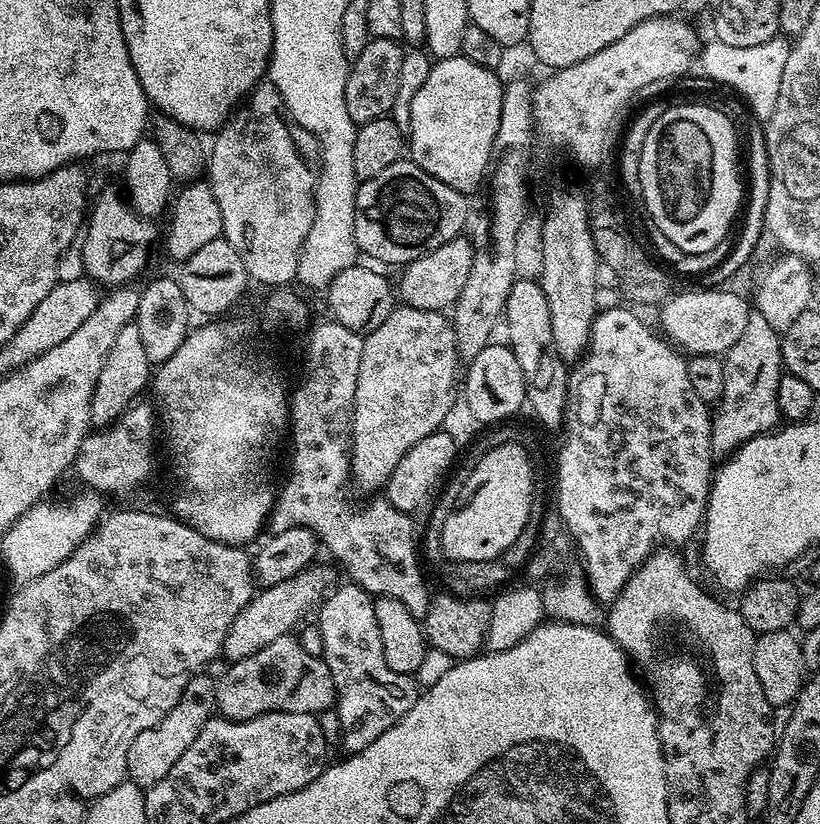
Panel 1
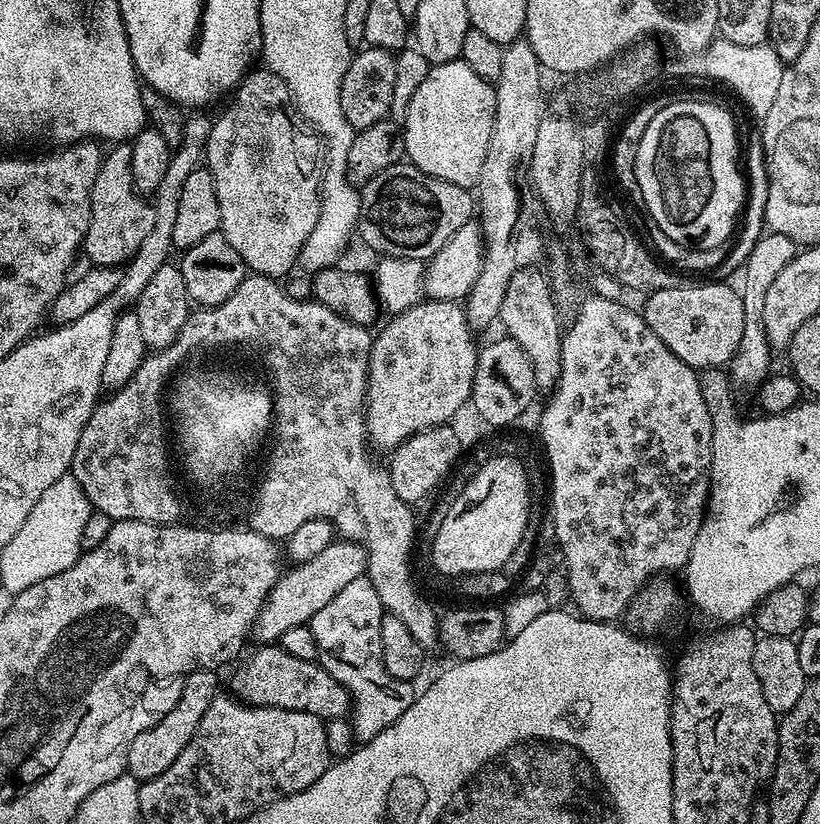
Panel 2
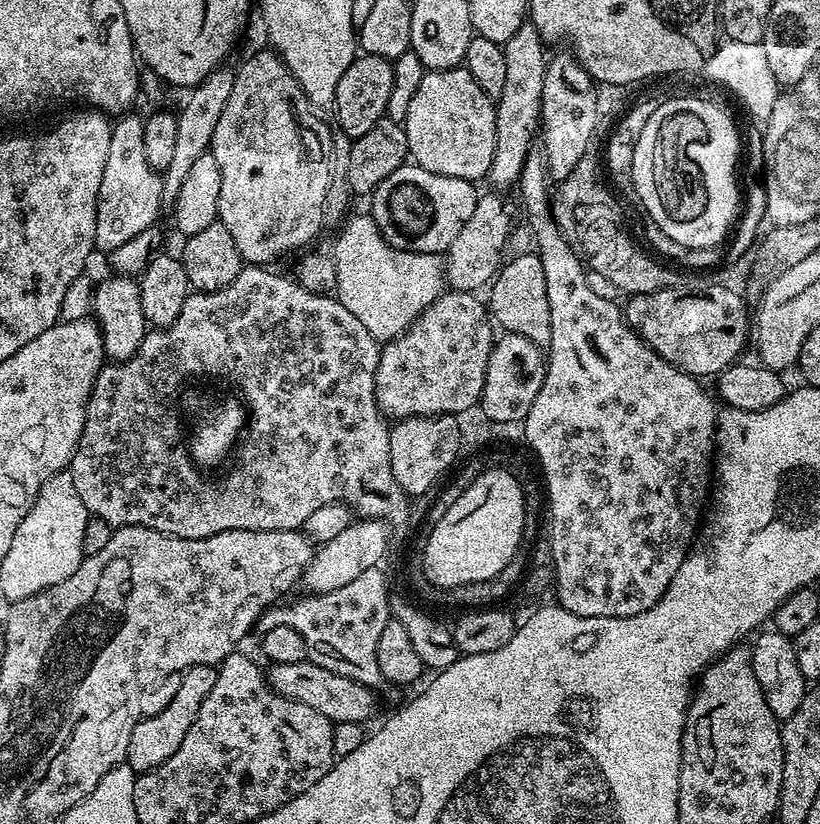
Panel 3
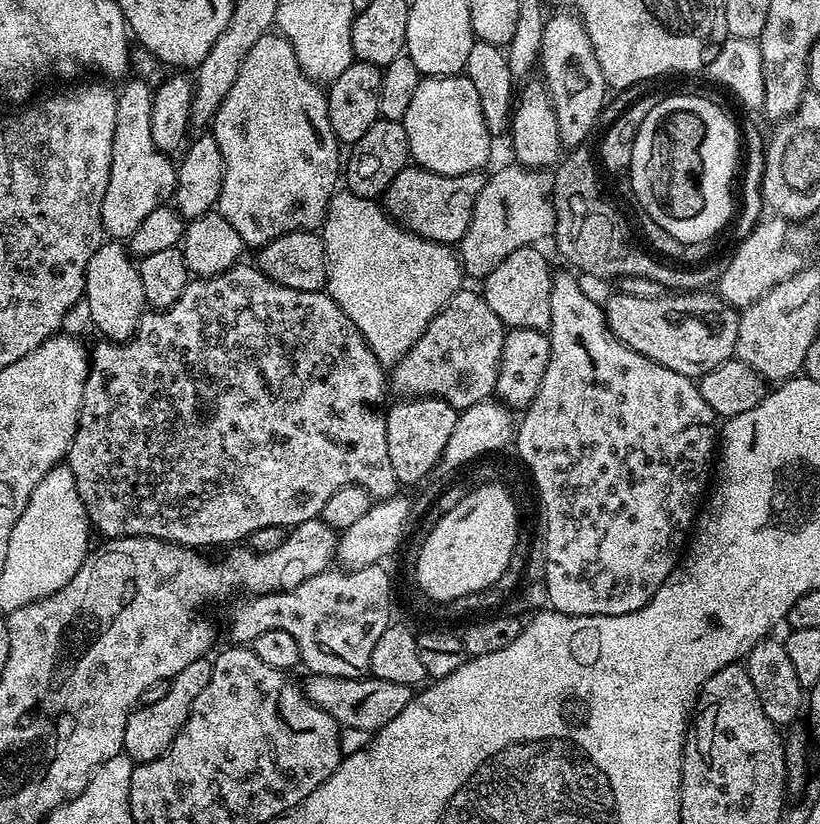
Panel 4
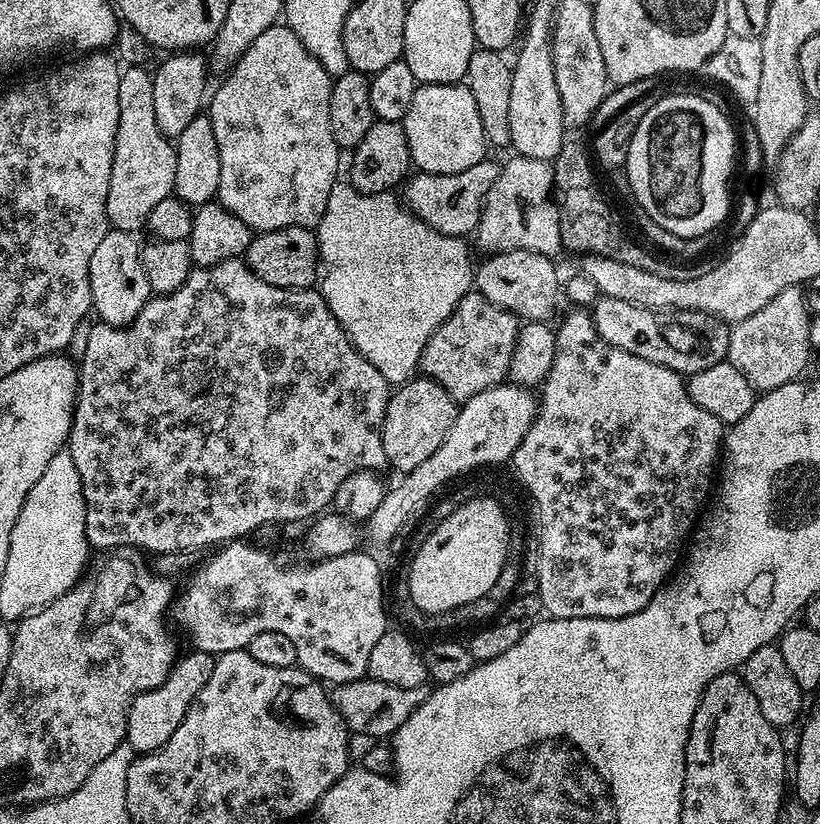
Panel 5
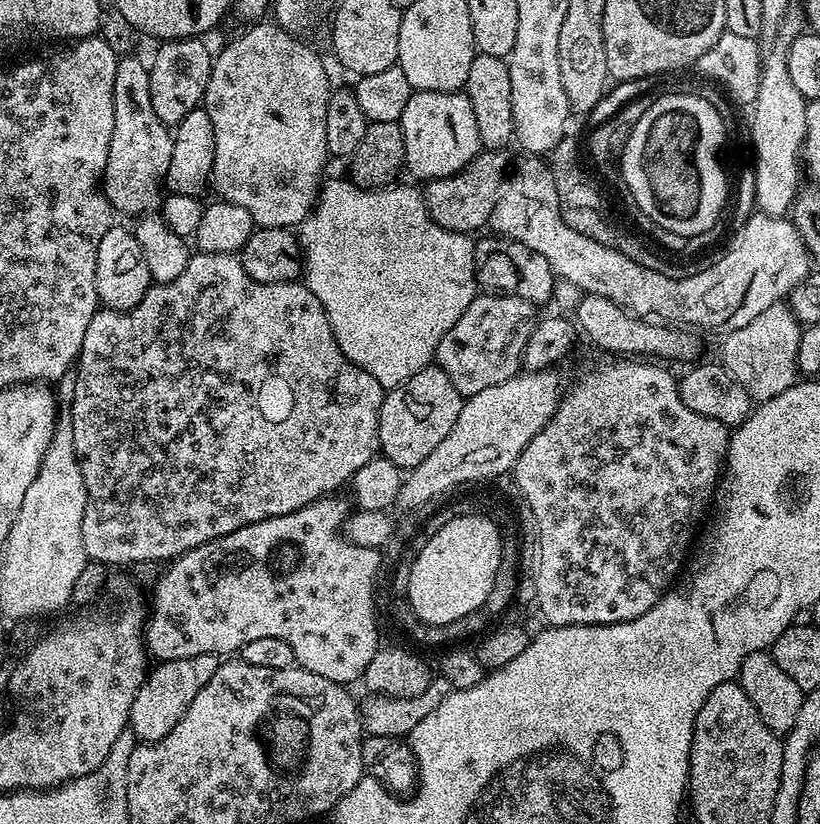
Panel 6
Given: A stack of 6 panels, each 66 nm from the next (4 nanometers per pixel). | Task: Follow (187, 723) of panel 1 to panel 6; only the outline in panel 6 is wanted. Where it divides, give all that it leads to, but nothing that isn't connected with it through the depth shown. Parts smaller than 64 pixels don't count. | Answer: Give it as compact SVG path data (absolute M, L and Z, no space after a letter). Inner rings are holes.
M203 652L194 658L178 658L157 663L144 677L140 689L134 694L134 702L130 702L128 728L135 734L137 741L151 742L166 738L178 722L182 722L182 714L190 710L190 702L194 702L194 694L214 678L217 657Z

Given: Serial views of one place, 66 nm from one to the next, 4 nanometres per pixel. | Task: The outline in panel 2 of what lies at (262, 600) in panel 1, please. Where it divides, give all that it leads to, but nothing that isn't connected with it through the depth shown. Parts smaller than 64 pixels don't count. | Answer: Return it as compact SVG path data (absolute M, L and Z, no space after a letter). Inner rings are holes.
M343 538L333 539L330 546L326 546L326 550L322 550L314 558L310 558L310 562L302 562L301 564L292 564L291 567L281 575L279 582L270 590L270 594L264 600L260 612L257 613L255 620L252 622L250 629L251 635L260 639L259 643L264 646L271 645L273 642L279 641L280 636L290 630L291 627L307 625L311 621L314 614L318 614L318 610L322 610L322 606L326 606L326 602L330 602L330 598L334 598L334 594L338 594L338 590L343 590L349 582L354 582L354 578L365 575L368 566L368 552L357 544L355 540L345 540Z

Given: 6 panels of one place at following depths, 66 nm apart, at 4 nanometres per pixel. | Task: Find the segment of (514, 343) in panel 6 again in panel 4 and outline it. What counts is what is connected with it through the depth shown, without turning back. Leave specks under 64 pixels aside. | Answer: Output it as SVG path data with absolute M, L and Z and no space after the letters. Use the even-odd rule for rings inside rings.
M461 290L446 302L446 306L426 326L426 330L412 346L406 350L406 354L390 368L390 388L404 398L415 398L417 396L439 396L450 406L463 410L481 404L483 400L489 399L495 393L496 379L500 369L502 358L502 346L504 345L504 334L506 325L486 306L483 295L479 291L467 292Z

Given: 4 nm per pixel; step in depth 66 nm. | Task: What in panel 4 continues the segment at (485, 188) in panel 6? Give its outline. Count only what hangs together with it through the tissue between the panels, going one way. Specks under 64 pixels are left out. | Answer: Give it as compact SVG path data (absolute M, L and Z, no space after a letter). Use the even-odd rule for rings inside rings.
M409 166L390 182L382 197L382 207L407 232L439 244L456 246L470 226L474 202L478 202L478 194L482 194L485 179L483 171L443 176L419 166Z

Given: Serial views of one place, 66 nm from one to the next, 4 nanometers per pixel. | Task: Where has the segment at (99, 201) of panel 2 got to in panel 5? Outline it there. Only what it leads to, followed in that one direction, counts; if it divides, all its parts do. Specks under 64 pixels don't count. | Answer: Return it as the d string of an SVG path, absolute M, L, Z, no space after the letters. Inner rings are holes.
M125 67L118 78L118 134L114 142L114 158L110 166L110 190L106 194L106 214L108 215L109 225L117 232L139 233L139 228L143 229L150 218L150 210L162 202L162 198L173 195L174 170L176 169L176 146L169 137L166 137L158 130L158 122L154 118L154 86L152 85L152 72L147 67L129 68Z

